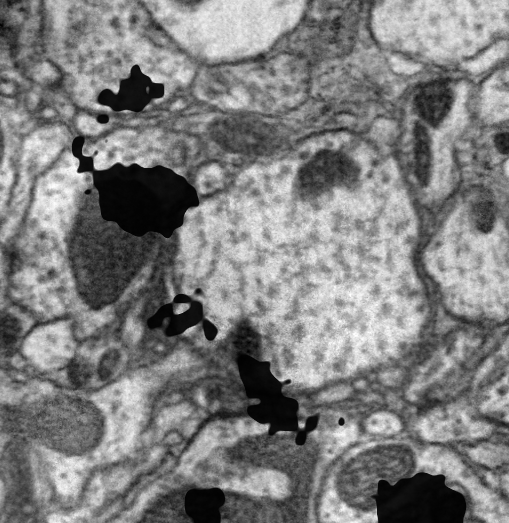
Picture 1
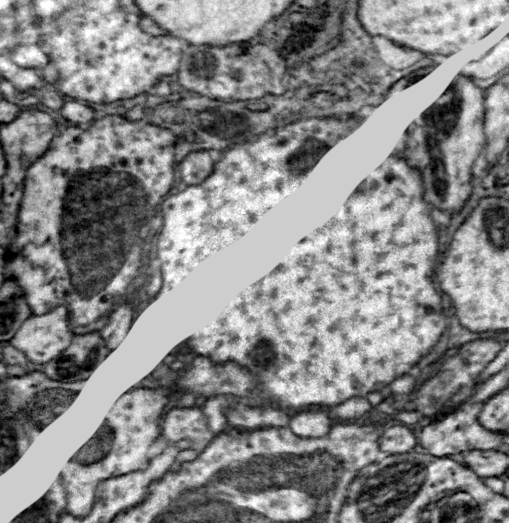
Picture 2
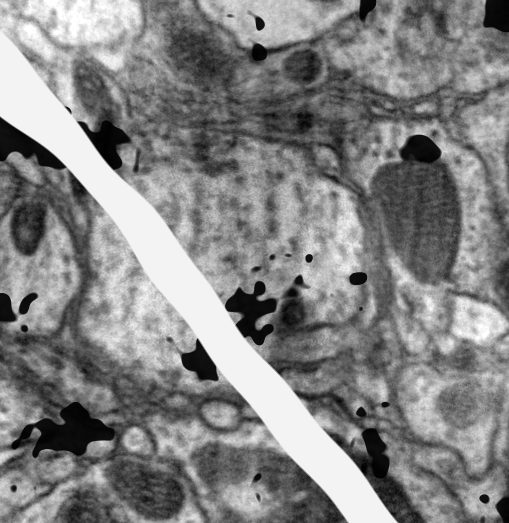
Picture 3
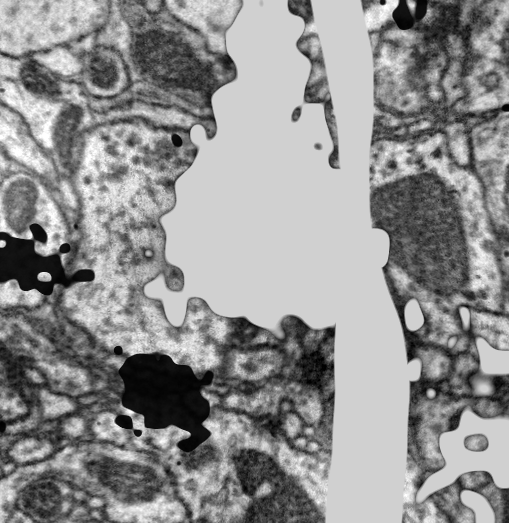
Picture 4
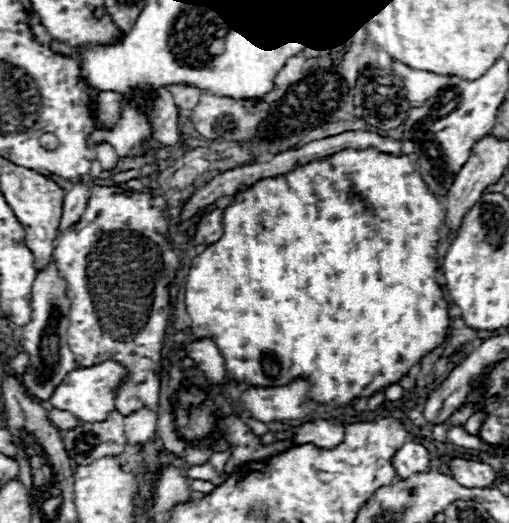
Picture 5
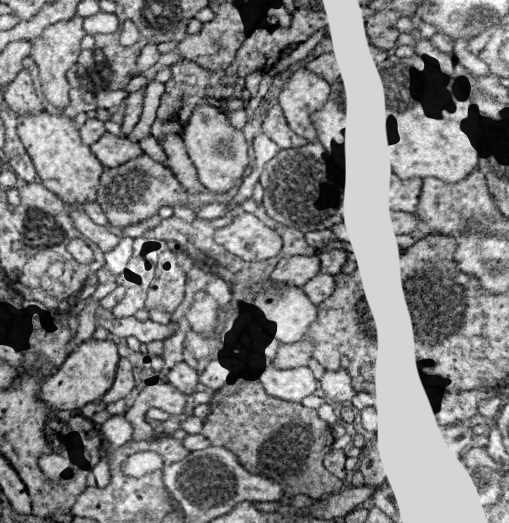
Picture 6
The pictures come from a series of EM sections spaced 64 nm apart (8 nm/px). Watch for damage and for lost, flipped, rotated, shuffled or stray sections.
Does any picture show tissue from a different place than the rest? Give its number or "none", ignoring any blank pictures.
6

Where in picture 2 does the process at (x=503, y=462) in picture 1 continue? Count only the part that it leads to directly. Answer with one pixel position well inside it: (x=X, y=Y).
(x=484, y=463)

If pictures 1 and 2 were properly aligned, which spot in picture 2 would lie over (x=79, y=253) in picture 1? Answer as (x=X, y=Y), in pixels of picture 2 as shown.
(x=71, y=245)

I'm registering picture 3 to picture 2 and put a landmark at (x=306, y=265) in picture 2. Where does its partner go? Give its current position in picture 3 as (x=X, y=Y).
(x=246, y=232)

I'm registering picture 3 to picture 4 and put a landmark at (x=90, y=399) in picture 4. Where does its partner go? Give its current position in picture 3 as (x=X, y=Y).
(x=119, y=414)

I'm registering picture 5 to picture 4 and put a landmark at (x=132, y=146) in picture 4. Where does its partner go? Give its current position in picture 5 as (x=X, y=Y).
(x=367, y=179)

